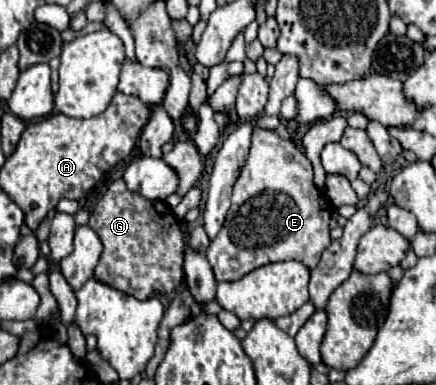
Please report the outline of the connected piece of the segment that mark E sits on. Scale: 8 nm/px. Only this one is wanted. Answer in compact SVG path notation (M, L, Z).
M254 127L250 155L234 185L232 207L220 233L206 249L208 263L218 281L238 281L262 265L292 259L304 263L308 269L318 265L322 251L330 245L328 223L332 205L328 197L316 189L312 179L310 161L290 139L286 141L274 131Z

